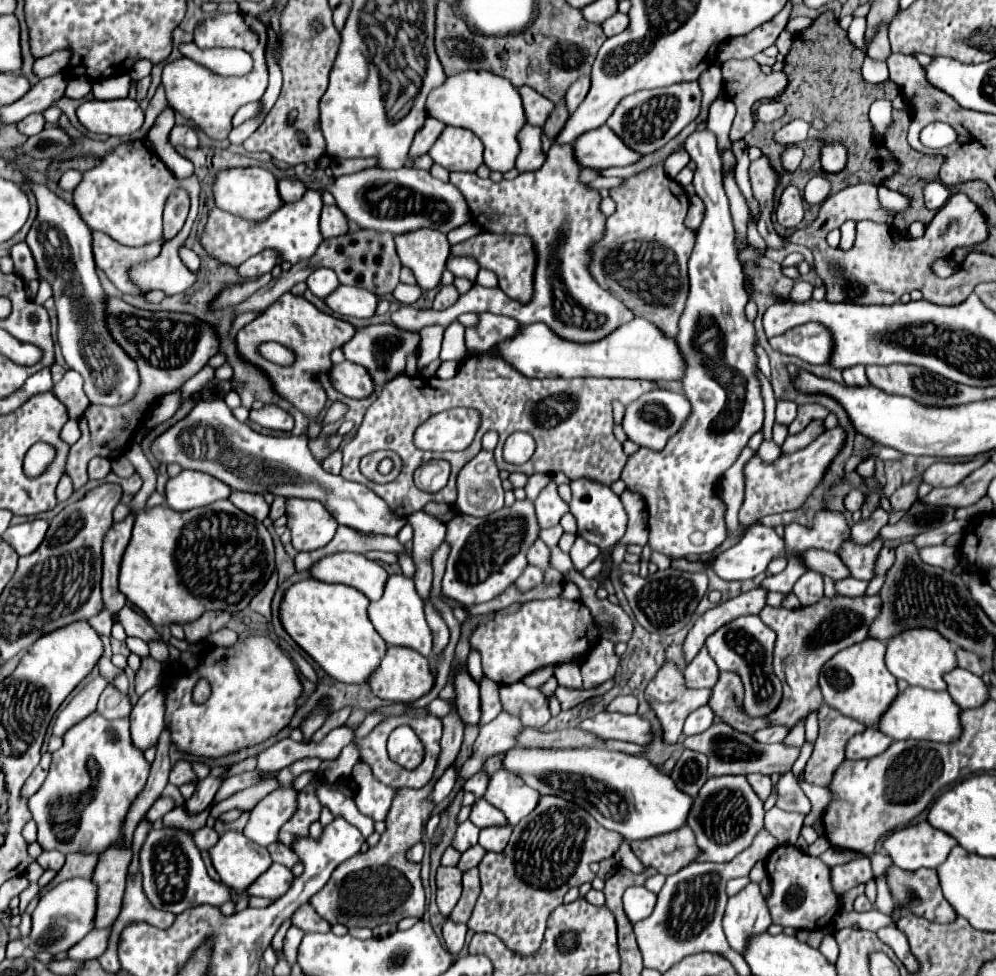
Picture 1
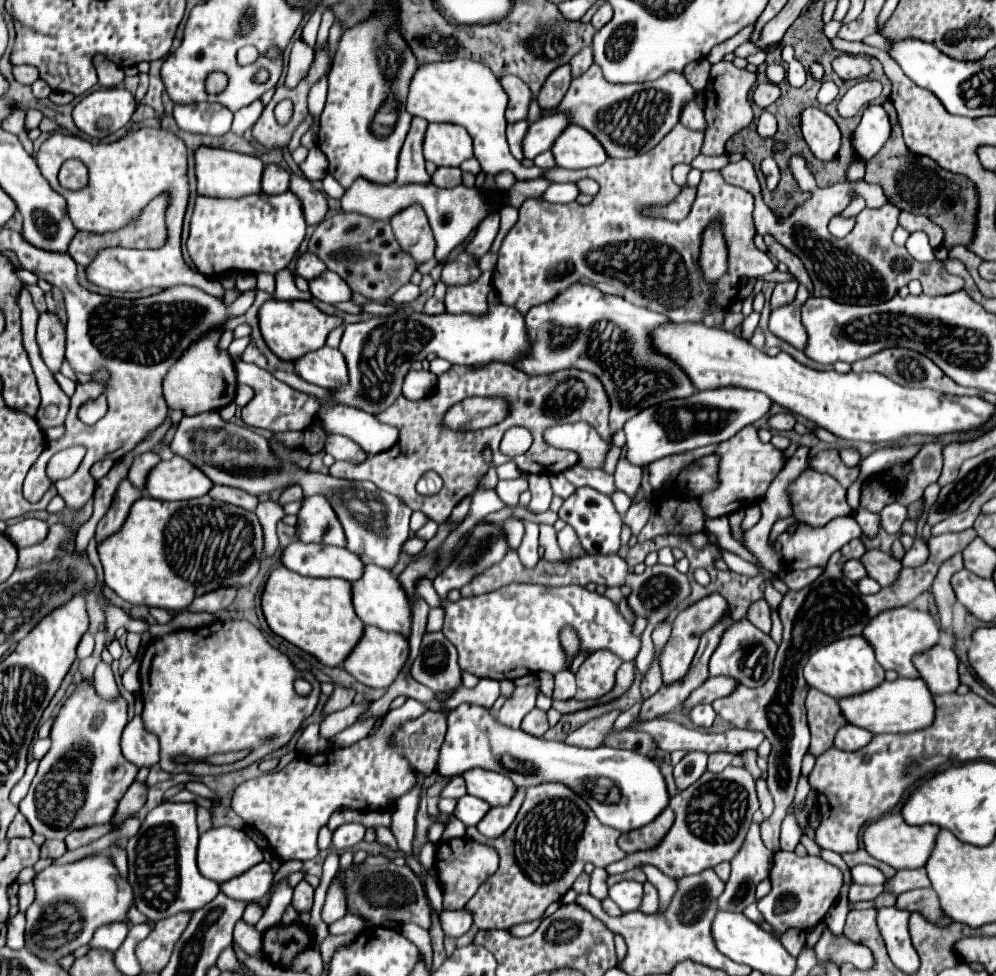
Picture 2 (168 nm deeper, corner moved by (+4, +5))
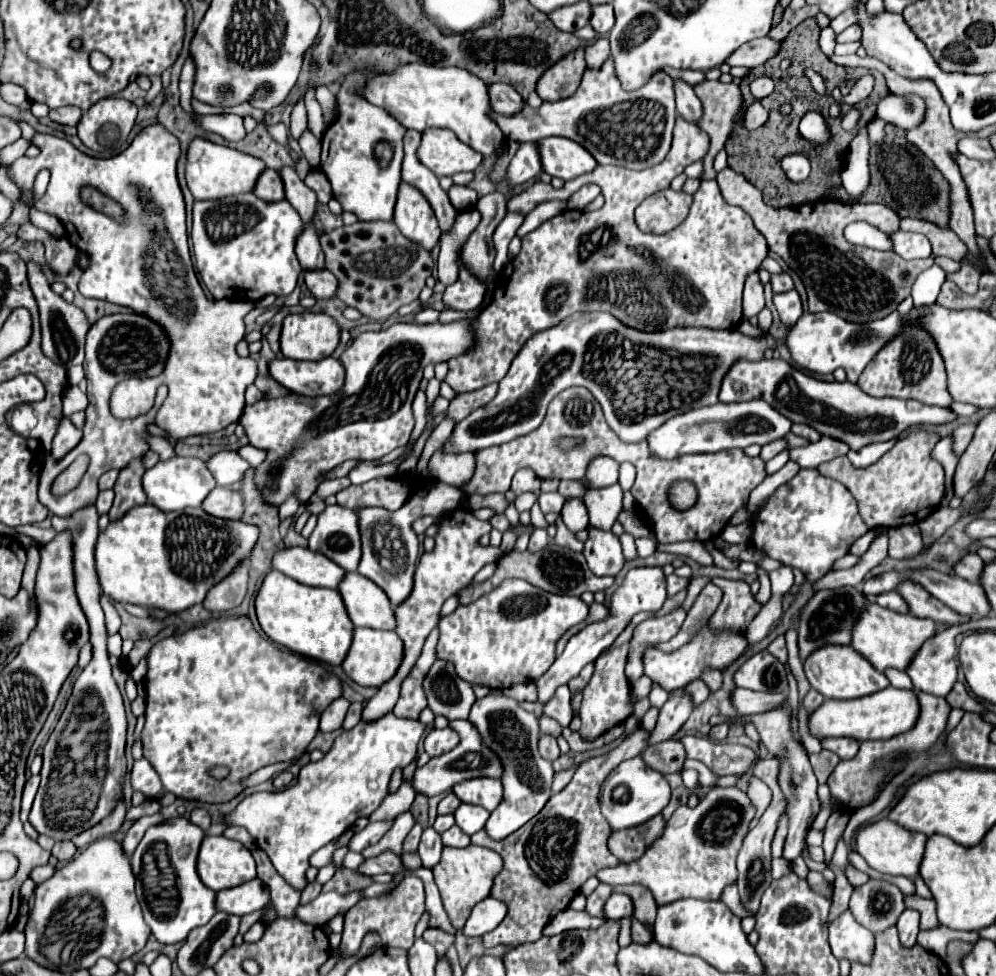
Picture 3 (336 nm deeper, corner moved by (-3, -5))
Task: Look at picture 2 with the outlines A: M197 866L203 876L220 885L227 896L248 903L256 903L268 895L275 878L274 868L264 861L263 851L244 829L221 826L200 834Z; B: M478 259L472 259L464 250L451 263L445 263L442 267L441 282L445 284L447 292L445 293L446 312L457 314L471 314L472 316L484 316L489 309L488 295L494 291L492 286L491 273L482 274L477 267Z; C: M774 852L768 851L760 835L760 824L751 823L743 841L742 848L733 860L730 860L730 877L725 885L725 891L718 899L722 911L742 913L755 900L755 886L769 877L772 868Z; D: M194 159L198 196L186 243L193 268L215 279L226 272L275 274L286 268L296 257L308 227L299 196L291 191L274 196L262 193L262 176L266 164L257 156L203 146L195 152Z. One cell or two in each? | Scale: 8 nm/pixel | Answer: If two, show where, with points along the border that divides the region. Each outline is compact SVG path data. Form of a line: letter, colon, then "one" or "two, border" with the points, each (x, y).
A: two, border (264, 861), (260, 861), (220, 885)
B: two, border (482, 274), (468, 283), (447, 288)
C: one
D: two, border (261, 193), (245, 195), (241, 198), (216, 198), (198, 195)

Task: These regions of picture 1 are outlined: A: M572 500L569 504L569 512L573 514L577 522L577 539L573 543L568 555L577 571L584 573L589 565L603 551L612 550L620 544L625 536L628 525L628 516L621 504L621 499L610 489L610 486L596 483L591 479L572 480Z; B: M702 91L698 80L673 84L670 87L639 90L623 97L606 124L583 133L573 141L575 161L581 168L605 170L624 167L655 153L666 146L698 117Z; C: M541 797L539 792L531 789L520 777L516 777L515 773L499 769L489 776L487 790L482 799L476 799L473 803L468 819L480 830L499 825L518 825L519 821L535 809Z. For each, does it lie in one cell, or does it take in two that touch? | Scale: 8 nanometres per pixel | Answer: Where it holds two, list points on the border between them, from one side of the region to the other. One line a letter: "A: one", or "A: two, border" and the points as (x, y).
A: two, border (577, 536), (581, 536), (602, 551)
B: two, border (606, 123), (632, 150), (642, 155)
C: two, border (482, 799), (484, 798), (496, 807), (508, 823)

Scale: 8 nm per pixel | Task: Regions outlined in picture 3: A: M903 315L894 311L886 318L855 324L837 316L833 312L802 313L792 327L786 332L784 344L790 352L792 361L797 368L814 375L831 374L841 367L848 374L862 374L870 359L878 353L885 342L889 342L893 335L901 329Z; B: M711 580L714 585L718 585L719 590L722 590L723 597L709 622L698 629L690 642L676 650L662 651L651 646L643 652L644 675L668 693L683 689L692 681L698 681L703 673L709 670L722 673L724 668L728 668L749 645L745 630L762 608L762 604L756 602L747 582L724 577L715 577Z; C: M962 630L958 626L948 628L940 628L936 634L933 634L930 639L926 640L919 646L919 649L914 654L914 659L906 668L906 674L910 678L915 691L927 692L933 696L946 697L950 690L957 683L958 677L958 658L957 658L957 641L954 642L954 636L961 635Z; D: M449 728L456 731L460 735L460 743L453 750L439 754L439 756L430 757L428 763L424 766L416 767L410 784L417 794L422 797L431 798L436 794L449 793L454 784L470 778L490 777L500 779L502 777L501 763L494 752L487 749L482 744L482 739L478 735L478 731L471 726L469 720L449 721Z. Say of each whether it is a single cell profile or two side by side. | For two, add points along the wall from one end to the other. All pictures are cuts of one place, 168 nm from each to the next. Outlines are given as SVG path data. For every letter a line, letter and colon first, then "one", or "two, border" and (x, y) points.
A: one
B: two, border (708, 622), (710, 627), (715, 630), (725, 626), (733, 631), (744, 632)
C: one
D: one

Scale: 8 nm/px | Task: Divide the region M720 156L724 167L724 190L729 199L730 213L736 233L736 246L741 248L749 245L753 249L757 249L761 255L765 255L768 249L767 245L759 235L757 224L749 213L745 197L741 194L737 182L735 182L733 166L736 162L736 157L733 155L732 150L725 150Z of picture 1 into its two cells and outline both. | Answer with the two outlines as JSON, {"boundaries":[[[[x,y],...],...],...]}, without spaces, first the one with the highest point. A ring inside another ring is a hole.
{"boundaries":[[[[725,150],[720,156],[724,167],[724,190],[729,199],[730,213],[736,233],[736,246],[741,248],[749,245],[747,242],[747,228],[750,213],[745,197],[741,194],[737,182],[735,182],[733,174],[733,166],[736,162],[735,155],[733,155],[732,150]]],[[[751,214],[749,215],[747,229],[747,242],[749,246],[751,246],[753,249],[757,249],[761,253],[761,255],[765,255],[768,249],[767,245],[765,244],[765,241],[761,237],[761,235],[759,235],[757,224],[755,223],[755,221],[753,221],[753,217],[751,217]]]]}

